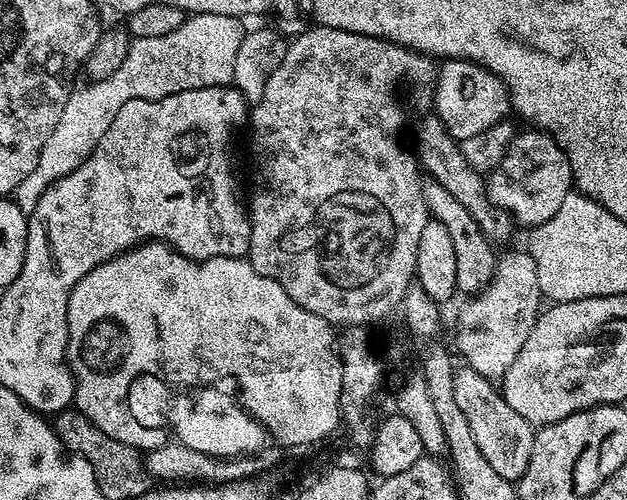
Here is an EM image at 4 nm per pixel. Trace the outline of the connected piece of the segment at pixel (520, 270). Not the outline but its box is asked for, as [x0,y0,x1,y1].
[455,252,541,379]

